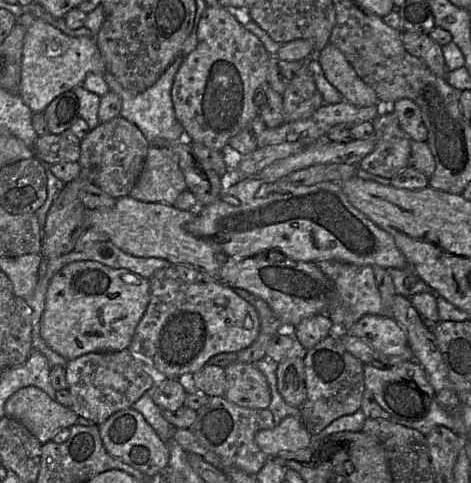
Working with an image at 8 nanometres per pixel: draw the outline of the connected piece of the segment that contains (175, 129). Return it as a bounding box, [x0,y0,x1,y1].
[103,55,188,146]

